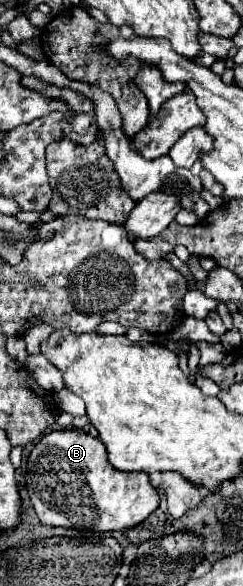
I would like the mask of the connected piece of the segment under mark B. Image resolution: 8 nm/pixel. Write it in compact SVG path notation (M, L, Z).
M79 429L53 431L33 447L25 485L35 513L49 527L99 533L131 529L159 507L159 495L145 473L117 471L107 459L105 445Z

